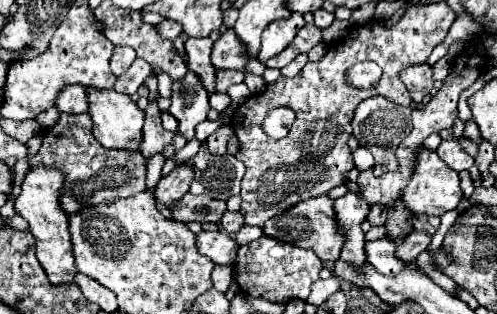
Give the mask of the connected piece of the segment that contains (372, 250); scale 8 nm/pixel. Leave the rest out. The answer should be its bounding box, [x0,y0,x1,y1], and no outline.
[365,240,405,276]

